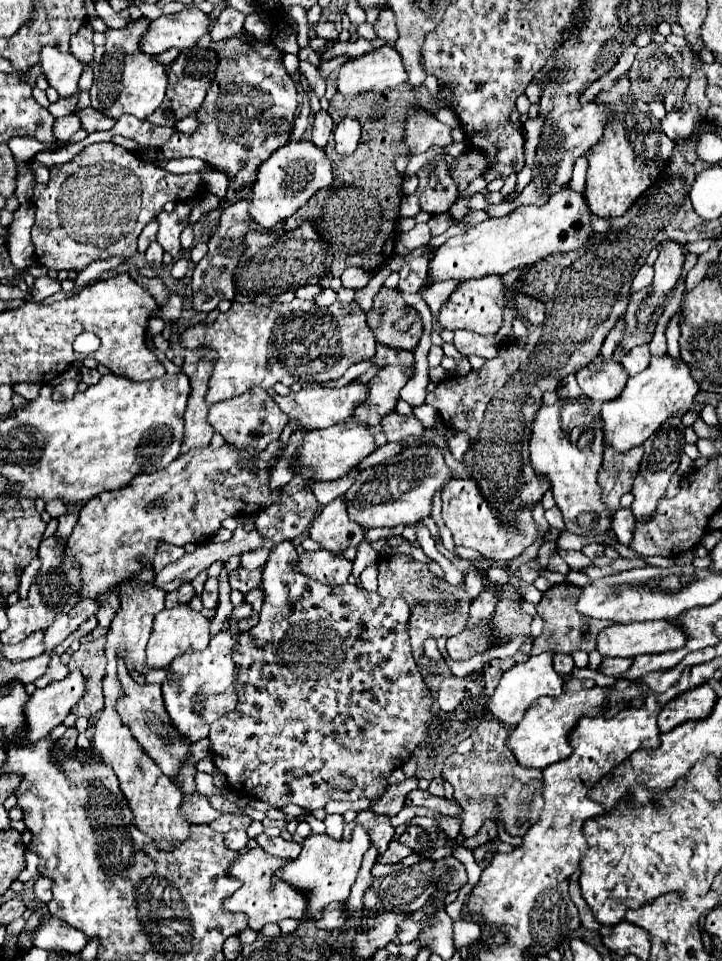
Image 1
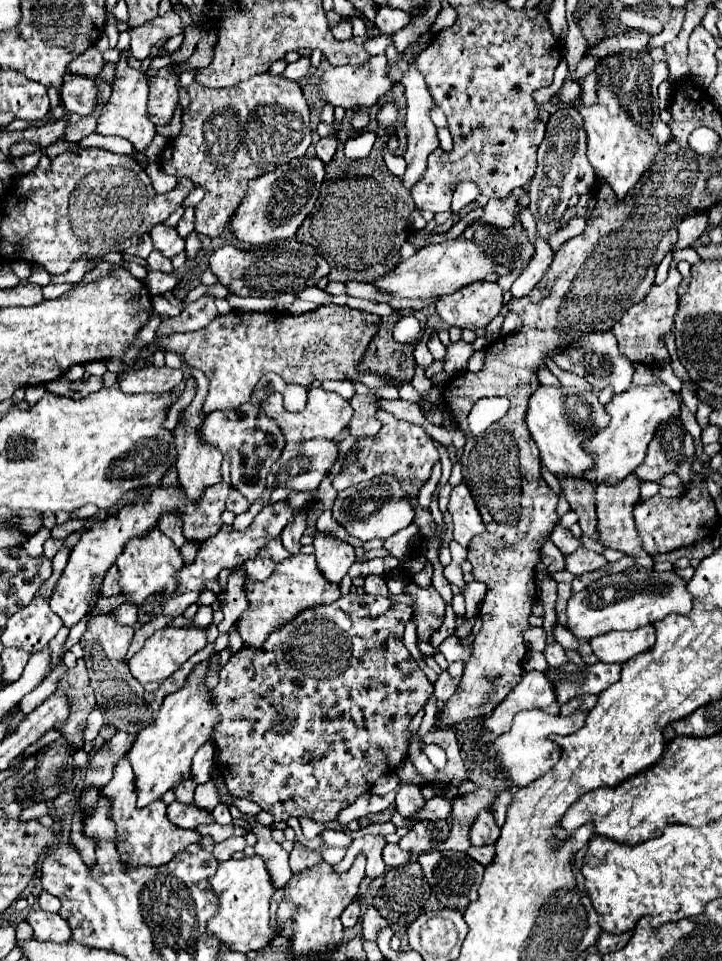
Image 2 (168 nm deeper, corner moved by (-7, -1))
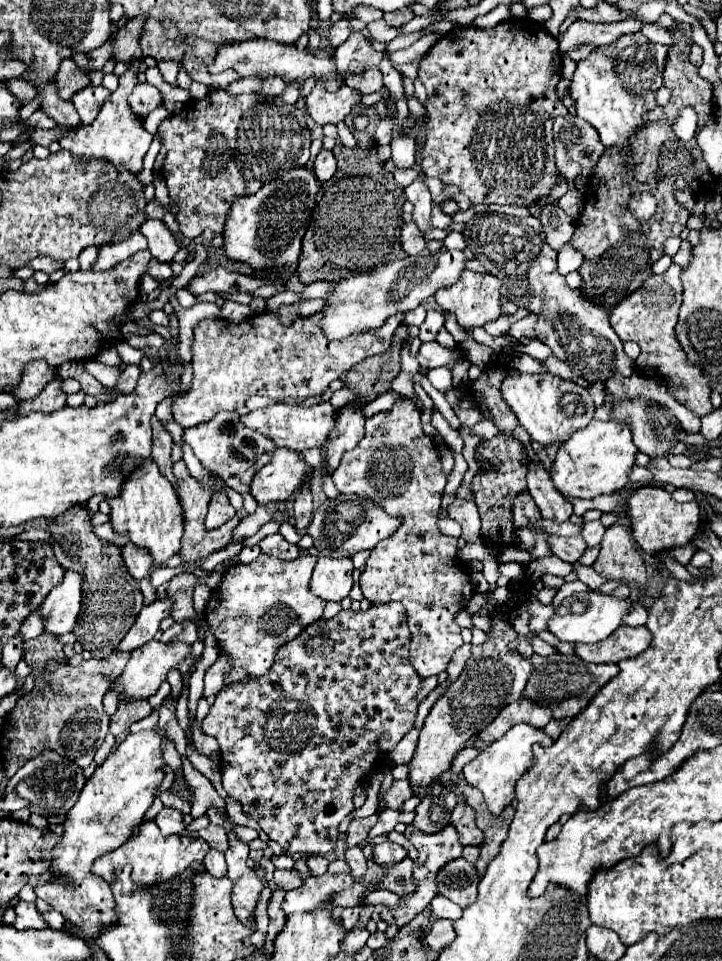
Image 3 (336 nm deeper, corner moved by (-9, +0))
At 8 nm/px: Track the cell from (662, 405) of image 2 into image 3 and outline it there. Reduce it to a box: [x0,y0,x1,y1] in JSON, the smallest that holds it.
[552,421,636,499]

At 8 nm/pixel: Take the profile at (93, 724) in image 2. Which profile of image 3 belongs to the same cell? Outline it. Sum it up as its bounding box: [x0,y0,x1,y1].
[104,641,190,715]

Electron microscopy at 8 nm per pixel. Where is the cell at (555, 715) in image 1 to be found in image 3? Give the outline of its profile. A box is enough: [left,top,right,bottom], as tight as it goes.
[462,725,552,817]

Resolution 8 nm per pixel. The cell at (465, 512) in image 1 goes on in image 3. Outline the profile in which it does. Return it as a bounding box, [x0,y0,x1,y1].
[448,499,480,543]

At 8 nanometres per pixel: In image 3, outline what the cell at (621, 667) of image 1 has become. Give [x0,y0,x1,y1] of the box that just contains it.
[522,655,618,719]

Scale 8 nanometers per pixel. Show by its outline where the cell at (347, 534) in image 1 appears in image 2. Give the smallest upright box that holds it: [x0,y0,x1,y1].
[314,532,354,584]

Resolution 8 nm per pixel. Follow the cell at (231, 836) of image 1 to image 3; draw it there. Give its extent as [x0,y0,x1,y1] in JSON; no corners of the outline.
[204,849,226,877]

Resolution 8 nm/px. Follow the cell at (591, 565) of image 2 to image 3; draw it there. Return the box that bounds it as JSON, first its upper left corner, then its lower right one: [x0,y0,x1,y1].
[548,535,586,563]

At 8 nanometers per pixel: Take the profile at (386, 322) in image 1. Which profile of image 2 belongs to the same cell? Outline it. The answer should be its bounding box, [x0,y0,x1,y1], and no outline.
[360,310,416,384]

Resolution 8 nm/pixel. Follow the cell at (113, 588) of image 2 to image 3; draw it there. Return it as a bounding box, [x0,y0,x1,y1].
[122,543,152,581]

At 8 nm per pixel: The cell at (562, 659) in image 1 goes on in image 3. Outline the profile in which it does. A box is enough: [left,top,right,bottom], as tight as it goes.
[530,637,556,657]

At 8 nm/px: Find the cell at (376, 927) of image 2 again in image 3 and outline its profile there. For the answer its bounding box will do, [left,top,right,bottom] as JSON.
[282,845,384,915]

